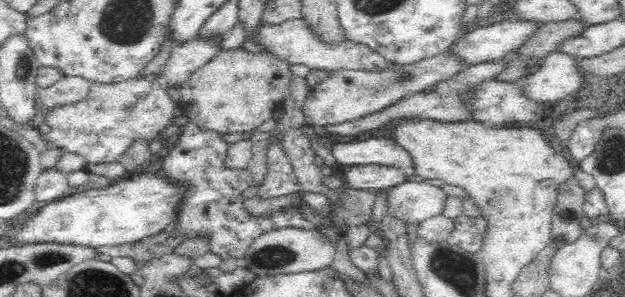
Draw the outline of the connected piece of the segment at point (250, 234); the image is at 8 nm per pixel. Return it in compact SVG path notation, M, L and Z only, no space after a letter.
M190 122L186 124L183 133L162 162L161 173L177 180L184 180L189 186L193 186L193 192L188 196L188 200L182 202L180 218L172 229L178 226L189 237L210 236L210 250L224 259L230 256L236 258L244 256L253 240L269 230L291 226L320 233L318 225L306 220L300 206L297 205L288 205L281 208L280 212L273 212L267 217L254 216L244 211L242 192L253 186L255 181L246 169L225 167L229 145L215 132L204 130Z

